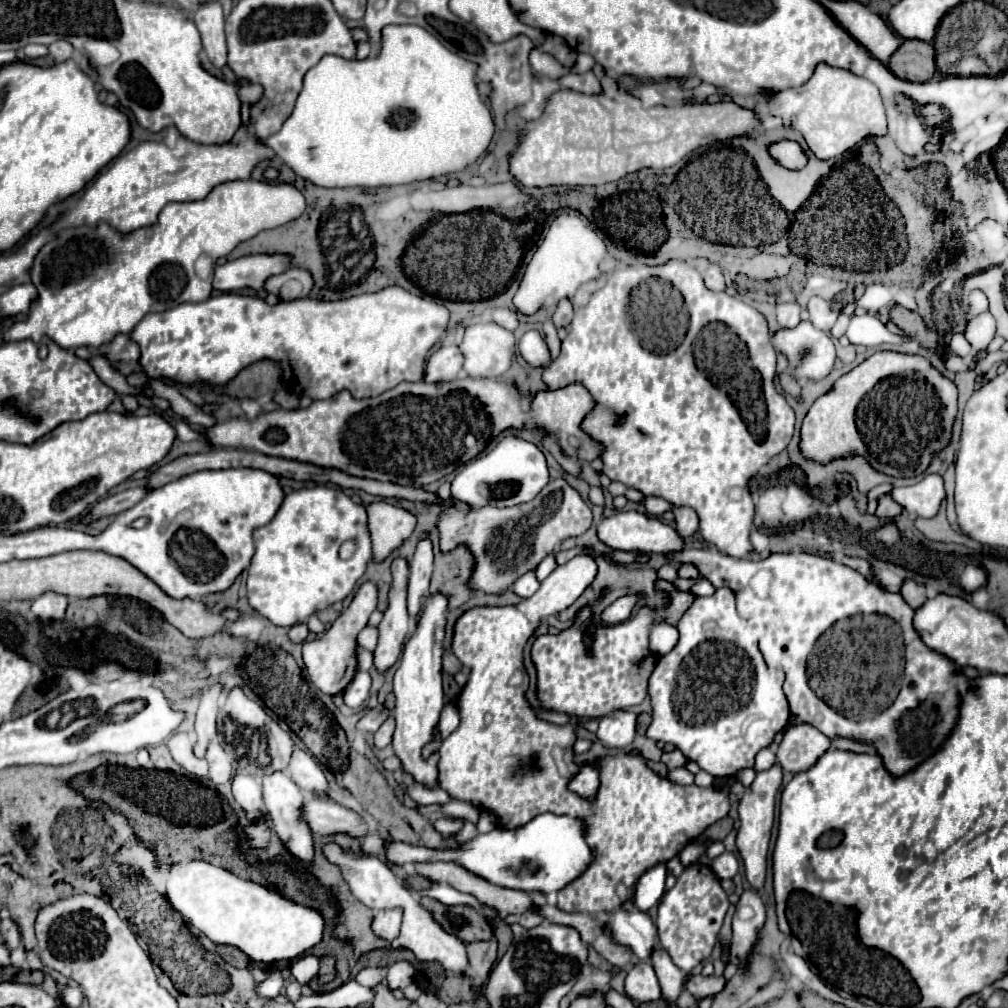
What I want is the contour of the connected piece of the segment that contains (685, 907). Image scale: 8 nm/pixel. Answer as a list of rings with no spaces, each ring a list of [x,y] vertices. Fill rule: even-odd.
[[[701,862],[687,866],[685,872],[677,878],[677,884],[663,894],[657,916],[659,944],[663,950],[667,950],[679,970],[689,972],[697,964],[701,964],[701,960],[707,960],[711,956],[727,908],[729,900],[719,884],[719,878],[709,866]]]

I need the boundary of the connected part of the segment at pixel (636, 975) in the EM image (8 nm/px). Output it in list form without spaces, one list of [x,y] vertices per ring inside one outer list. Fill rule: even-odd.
[[[639,962],[627,972],[625,980],[625,992],[635,1002],[653,1002],[661,998],[661,988],[657,982],[657,976],[653,972],[653,966],[649,962]]]

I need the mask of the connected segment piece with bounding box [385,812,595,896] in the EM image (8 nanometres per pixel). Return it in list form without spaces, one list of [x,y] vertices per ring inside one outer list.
[[[539,814],[531,822],[517,826],[515,830],[495,828],[487,834],[479,834],[473,840],[461,842],[455,848],[425,848],[411,846],[405,842],[389,840],[385,846],[385,856],[395,866],[417,864],[417,862],[455,862],[467,872],[503,888],[523,890],[523,892],[559,892],[567,882],[573,882],[591,866],[595,860],[595,850],[585,840],[587,826],[581,820],[569,820],[565,814]]]

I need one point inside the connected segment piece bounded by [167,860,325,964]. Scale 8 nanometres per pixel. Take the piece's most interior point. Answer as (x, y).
(266, 926)

